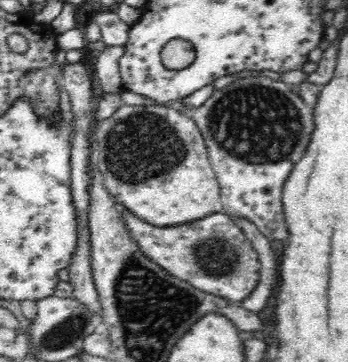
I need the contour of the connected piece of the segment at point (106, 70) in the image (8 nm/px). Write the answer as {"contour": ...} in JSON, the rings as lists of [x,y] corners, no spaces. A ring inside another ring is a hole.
{"contour":[[[106,46],[98,54],[95,73],[102,91],[115,91],[122,87],[122,77],[119,69],[119,59],[124,54],[124,46]]]}

